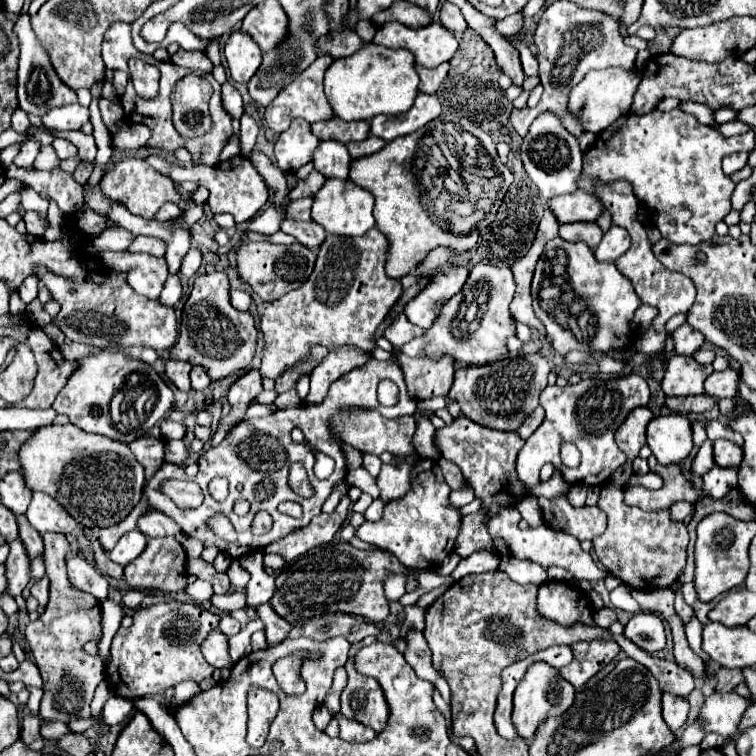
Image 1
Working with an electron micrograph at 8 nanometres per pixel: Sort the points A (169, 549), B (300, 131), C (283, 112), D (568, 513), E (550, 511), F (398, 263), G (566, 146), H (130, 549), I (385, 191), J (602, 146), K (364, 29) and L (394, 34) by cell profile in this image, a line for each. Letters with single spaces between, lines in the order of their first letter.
A
B
C
D E
F I
G
H
J
K
L

